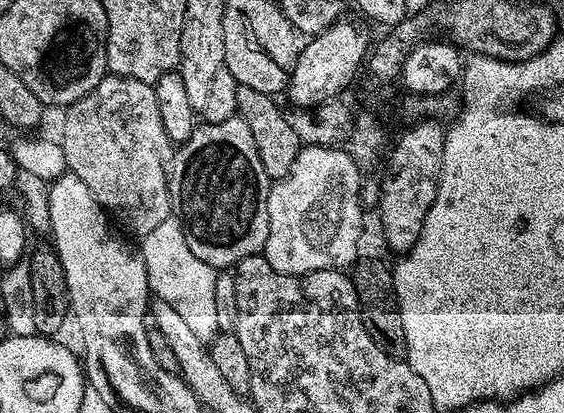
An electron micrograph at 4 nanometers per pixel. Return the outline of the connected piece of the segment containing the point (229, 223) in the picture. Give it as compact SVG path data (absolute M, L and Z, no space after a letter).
M235 116L220 123L203 121L195 125L192 136L177 147L168 171L170 209L173 217L182 223L188 248L215 268L233 268L240 260L253 254L262 254L268 240L268 192L272 179L261 164L256 143L248 124Z

